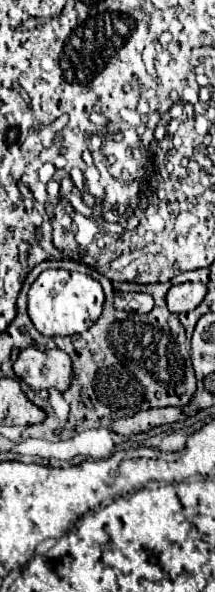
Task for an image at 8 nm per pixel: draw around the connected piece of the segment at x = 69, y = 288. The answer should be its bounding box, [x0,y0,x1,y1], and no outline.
[27,269,103,335]

